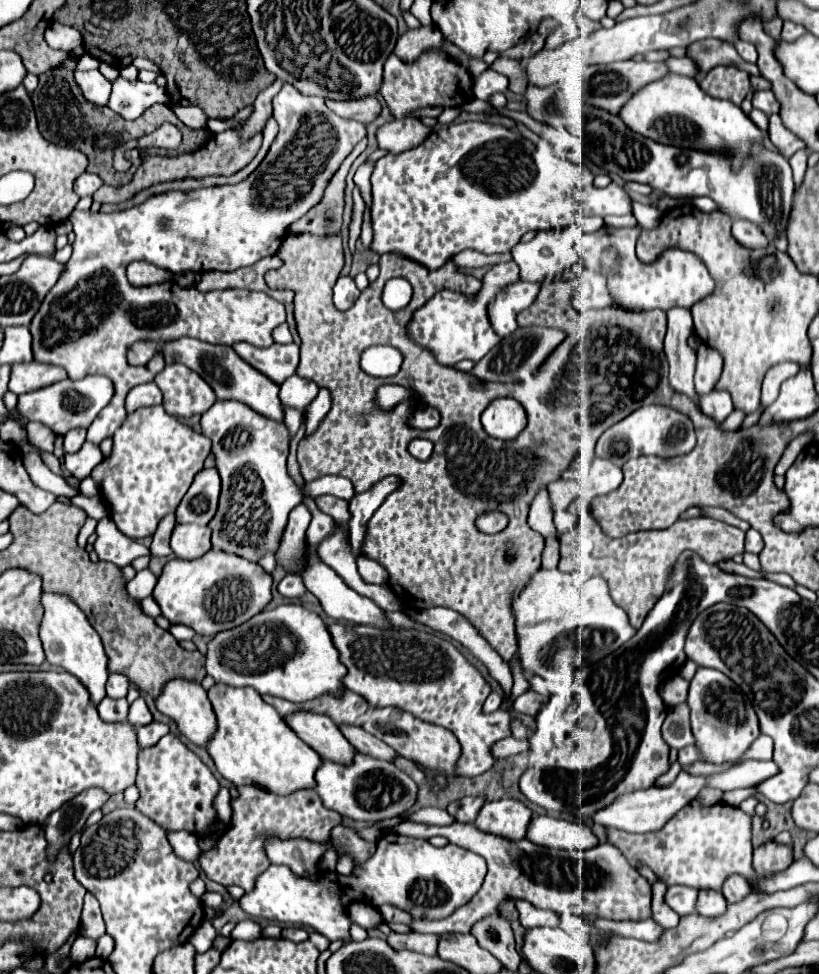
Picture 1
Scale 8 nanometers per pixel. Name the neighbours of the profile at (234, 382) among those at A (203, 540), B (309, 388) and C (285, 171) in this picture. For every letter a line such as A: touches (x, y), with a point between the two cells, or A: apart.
A: apart
B: touches (279, 396)
C: touches (167, 340)

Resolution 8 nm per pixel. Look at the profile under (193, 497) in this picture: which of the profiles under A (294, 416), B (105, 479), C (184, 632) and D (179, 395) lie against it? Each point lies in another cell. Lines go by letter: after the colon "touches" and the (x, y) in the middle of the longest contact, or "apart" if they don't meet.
A: apart
B: touches (187, 490)
C: apart
D: apart

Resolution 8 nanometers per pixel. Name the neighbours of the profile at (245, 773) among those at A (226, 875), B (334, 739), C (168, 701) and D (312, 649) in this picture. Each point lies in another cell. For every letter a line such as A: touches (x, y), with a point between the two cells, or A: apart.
A: touches (274, 791)
B: touches (301, 738)
C: touches (214, 716)
D: touches (241, 686)

